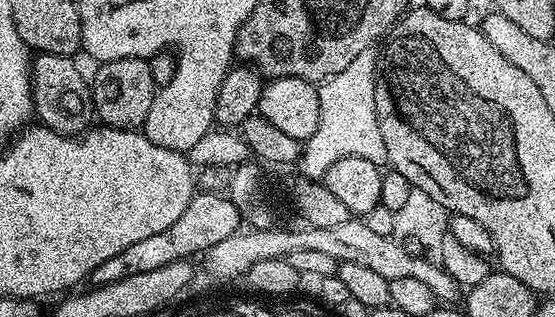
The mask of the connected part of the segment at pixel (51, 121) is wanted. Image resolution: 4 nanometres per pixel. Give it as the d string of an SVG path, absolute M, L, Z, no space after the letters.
M38 53L31 62L31 102L34 115L42 127L62 136L82 134L92 127L95 105L91 103L88 77L79 73L76 61L61 54Z

